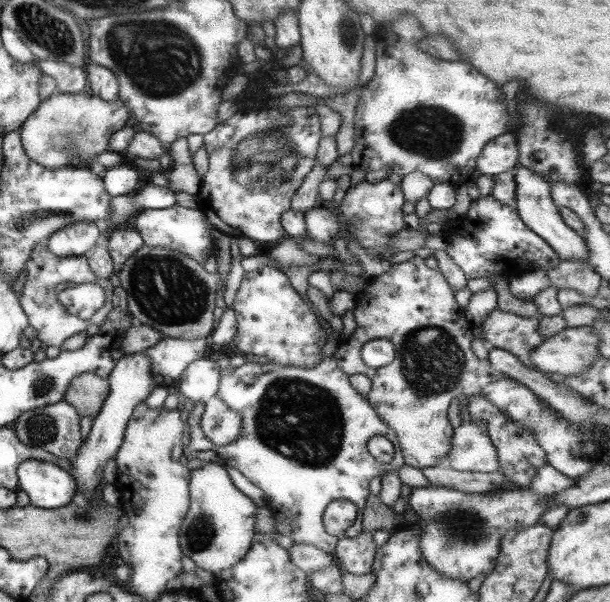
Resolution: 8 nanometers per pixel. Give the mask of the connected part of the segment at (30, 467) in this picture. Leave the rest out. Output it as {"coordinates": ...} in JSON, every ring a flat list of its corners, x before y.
{"coordinates":[[26,459,16,469,17,489,22,490,29,499,31,506,42,509,56,509,66,505,76,493,76,480,60,466,40,459]]}

